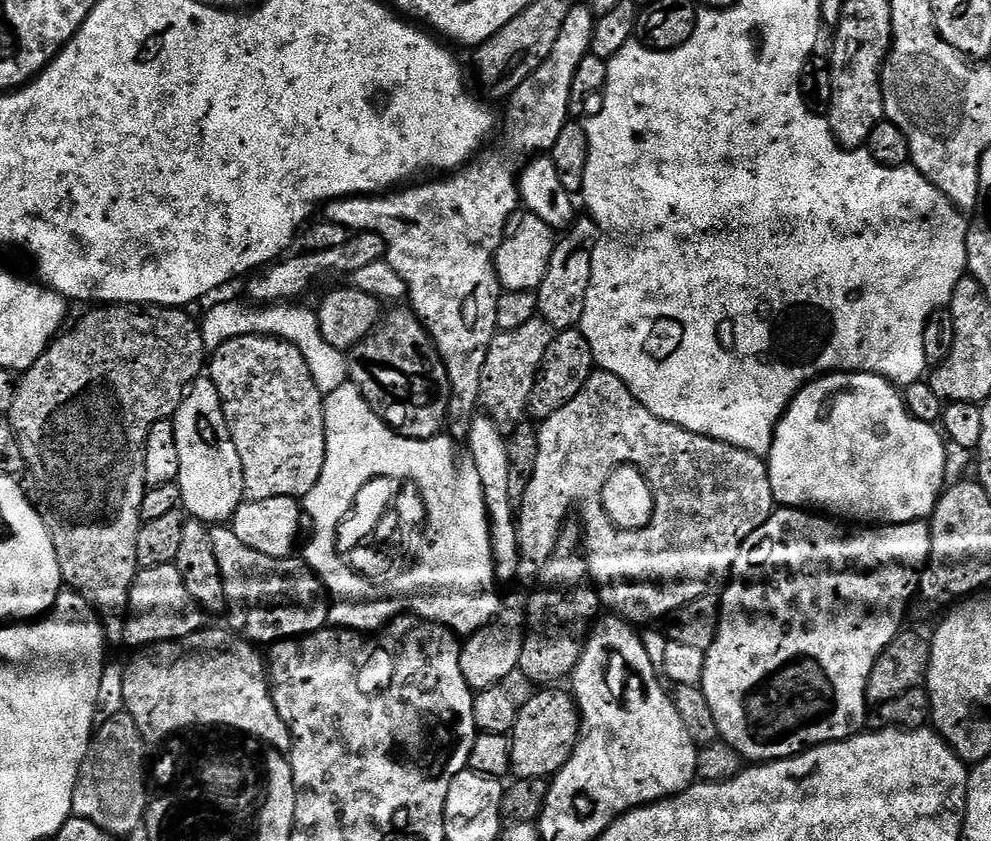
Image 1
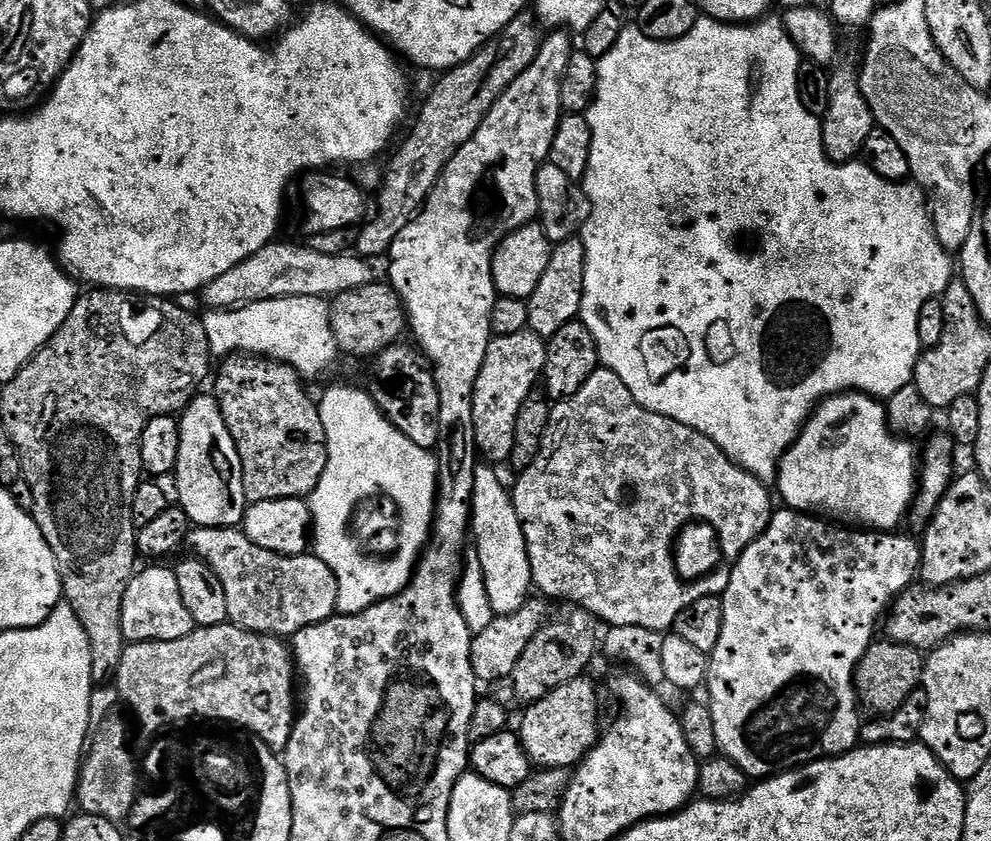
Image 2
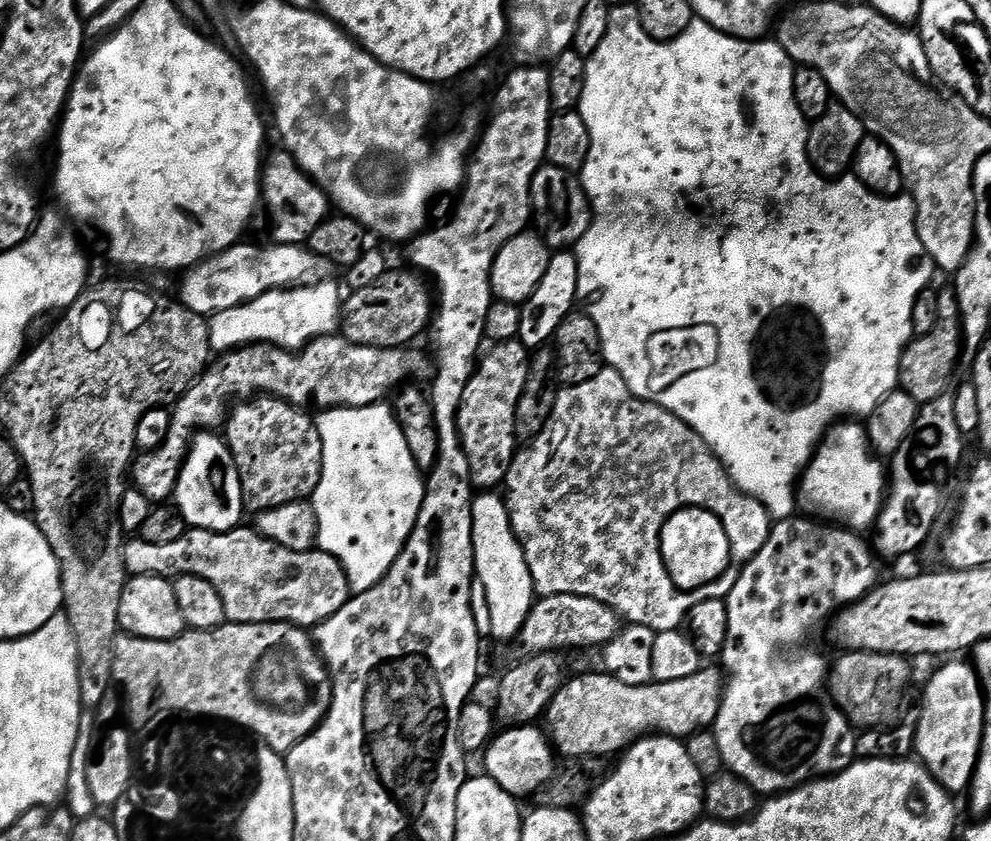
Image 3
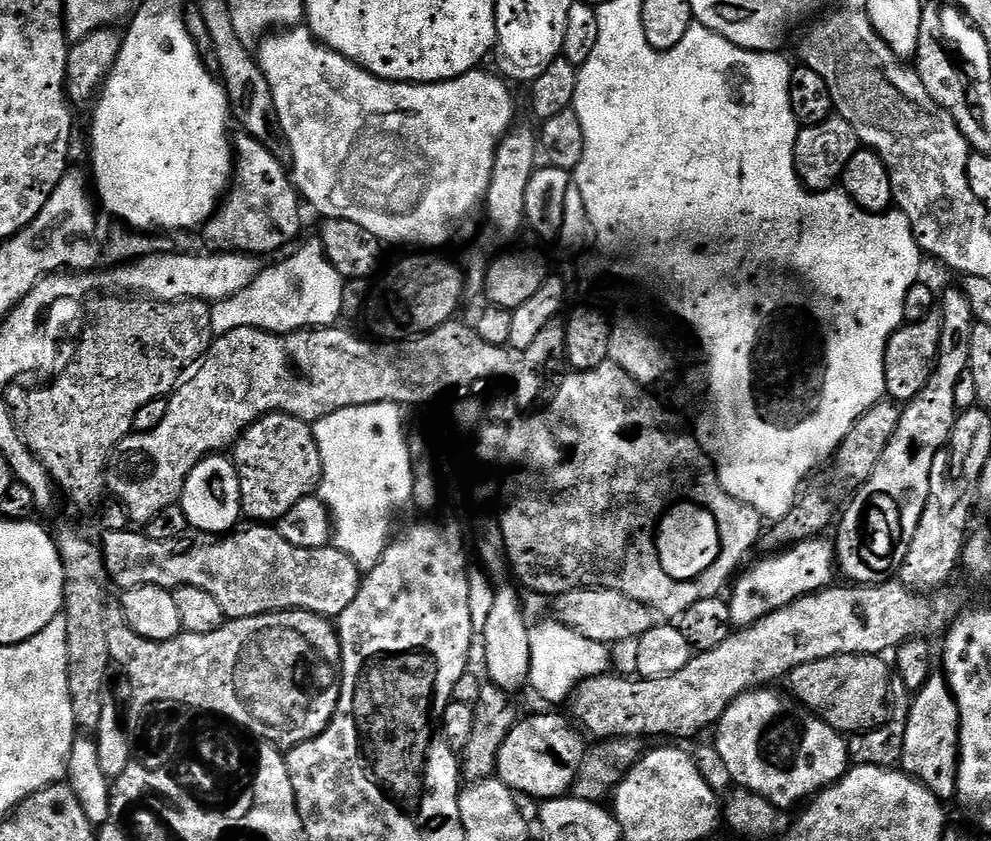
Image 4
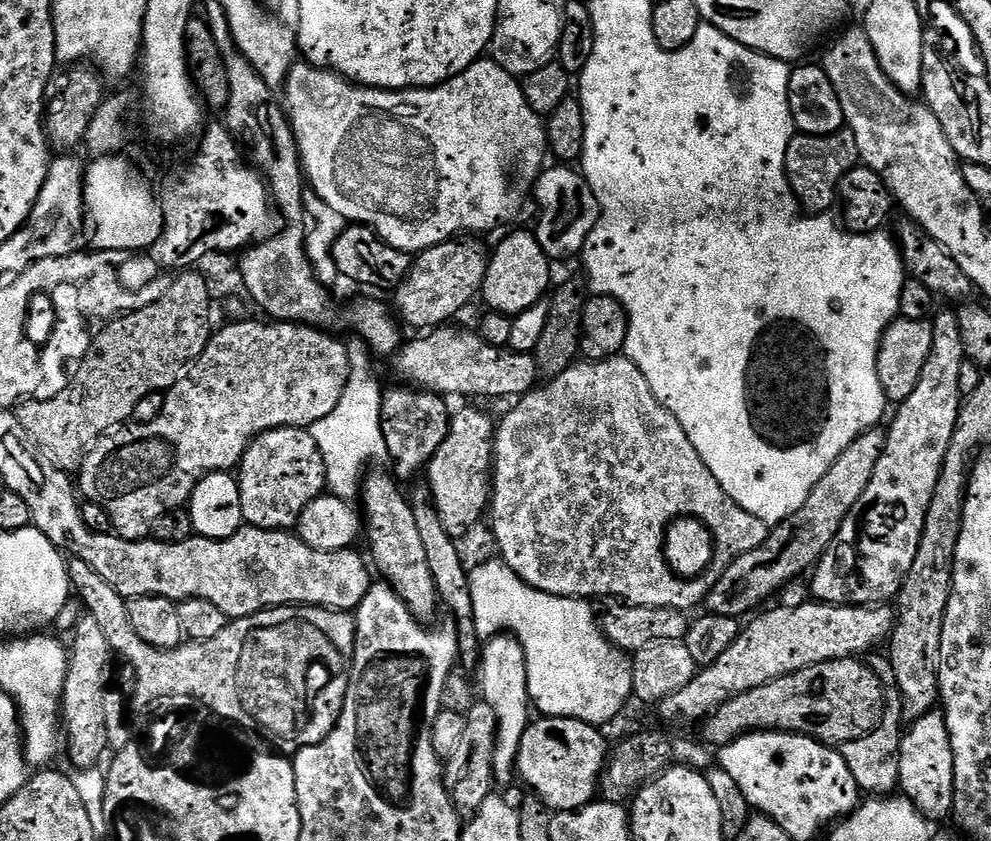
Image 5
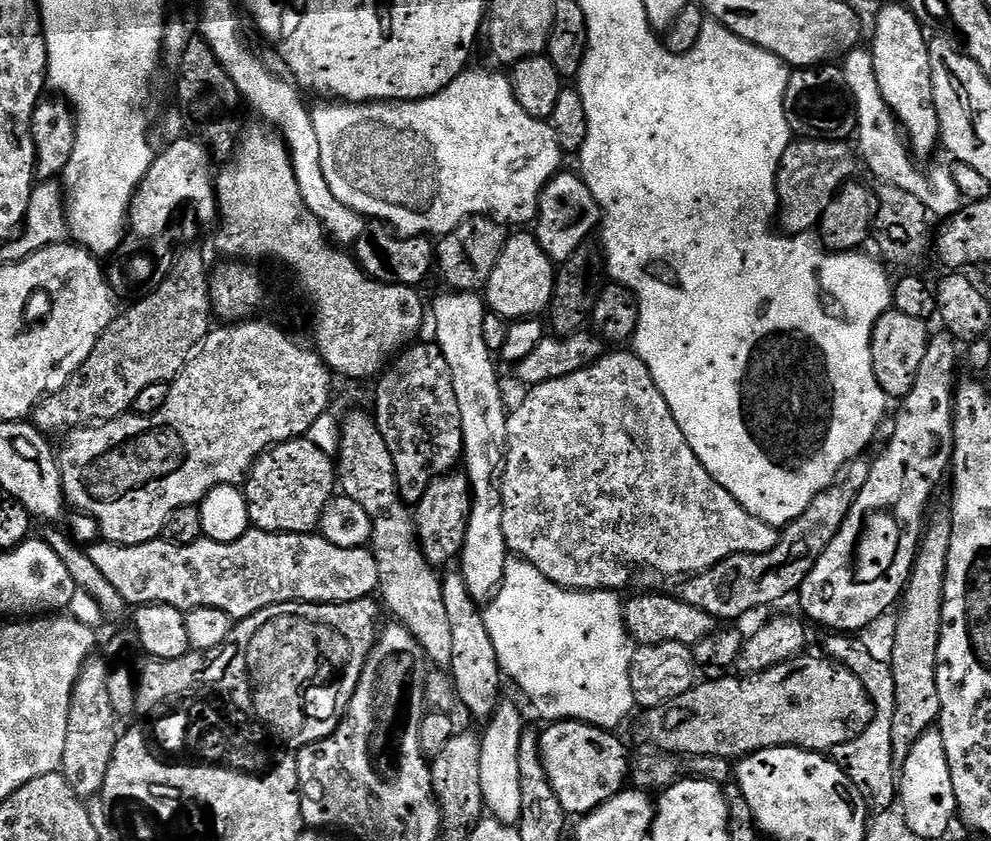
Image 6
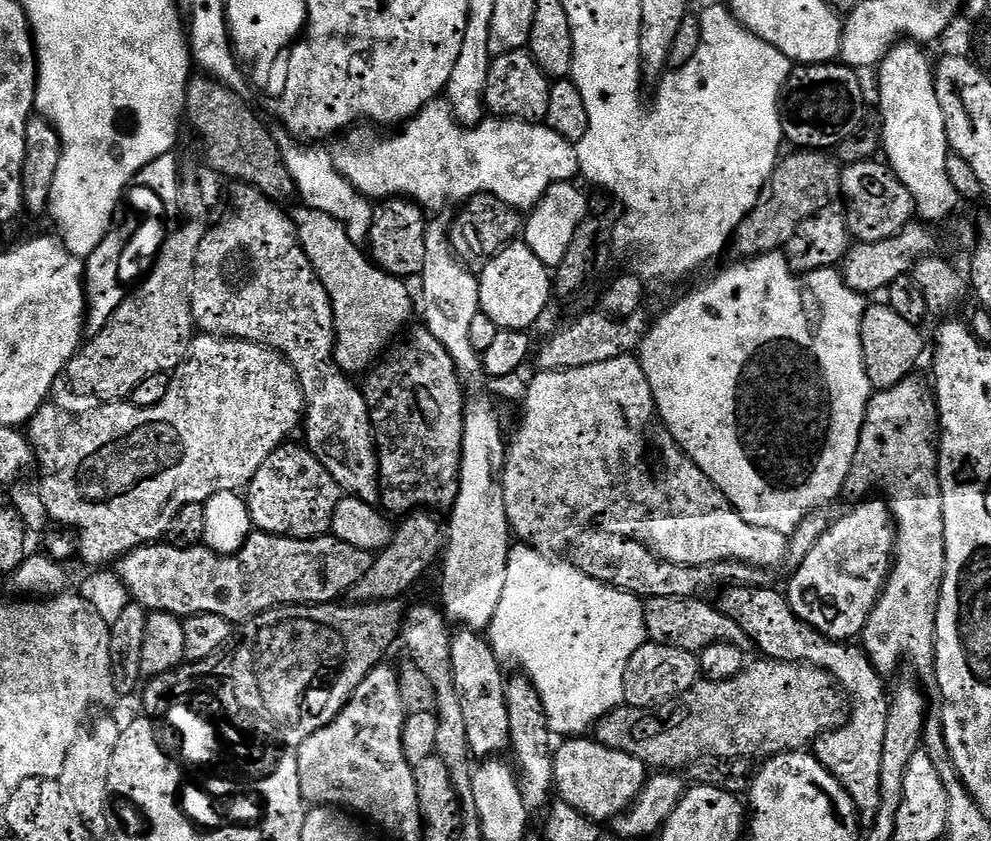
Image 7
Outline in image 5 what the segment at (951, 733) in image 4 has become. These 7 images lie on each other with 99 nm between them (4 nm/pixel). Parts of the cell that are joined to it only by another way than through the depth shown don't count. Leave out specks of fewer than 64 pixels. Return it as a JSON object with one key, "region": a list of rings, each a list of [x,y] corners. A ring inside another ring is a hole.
{"region":[[[934,710],[922,718],[911,721],[900,741],[900,786],[899,791],[907,796],[917,810],[929,821],[936,822],[943,816],[952,816],[954,786],[954,754],[950,746],[950,734],[944,721],[944,713]]]}

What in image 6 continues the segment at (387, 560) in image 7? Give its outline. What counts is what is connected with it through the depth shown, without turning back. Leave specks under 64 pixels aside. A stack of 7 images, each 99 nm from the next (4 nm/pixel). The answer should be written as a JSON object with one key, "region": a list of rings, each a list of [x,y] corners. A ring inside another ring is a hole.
{"region":[[[453,470],[447,476],[439,476],[422,494],[422,498],[414,506],[414,521],[420,546],[424,557],[433,566],[448,564],[457,559],[464,549],[464,538],[468,515],[472,505],[472,491],[468,485],[467,475],[463,471]]]}

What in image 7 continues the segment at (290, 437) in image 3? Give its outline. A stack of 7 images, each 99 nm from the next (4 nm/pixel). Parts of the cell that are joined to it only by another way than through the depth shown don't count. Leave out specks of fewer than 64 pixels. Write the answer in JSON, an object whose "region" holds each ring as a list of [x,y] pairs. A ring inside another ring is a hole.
{"region":[[[291,444],[276,448],[258,466],[258,474],[254,474],[246,489],[248,513],[259,531],[272,536],[293,536],[296,540],[327,536],[332,530],[334,510],[342,498],[340,487],[313,452]]]}

